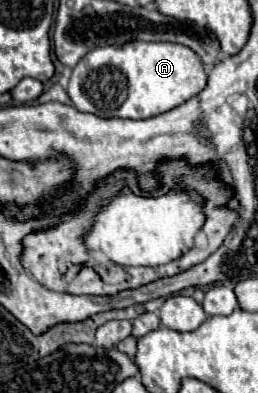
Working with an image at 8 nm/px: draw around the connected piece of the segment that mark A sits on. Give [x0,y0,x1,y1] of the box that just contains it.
[67,43,207,119]

